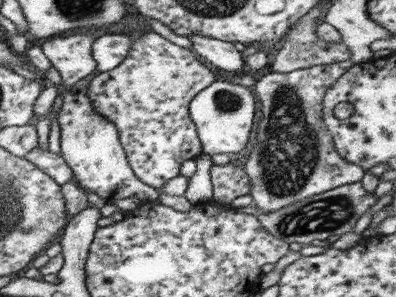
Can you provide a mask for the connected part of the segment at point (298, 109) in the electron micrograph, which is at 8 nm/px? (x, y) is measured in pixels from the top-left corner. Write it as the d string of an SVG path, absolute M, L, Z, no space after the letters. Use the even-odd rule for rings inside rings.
M350 59L327 65L315 65L297 69L291 72L266 73L255 81L253 92L255 98L261 102L261 117L257 124L255 143L245 164L243 171L249 179L249 196L252 205L258 212L277 211L289 204L299 202L309 196L320 194L326 190L359 181L364 174L360 167L345 162L335 148L331 136L322 121L322 100L325 91L352 65Z

